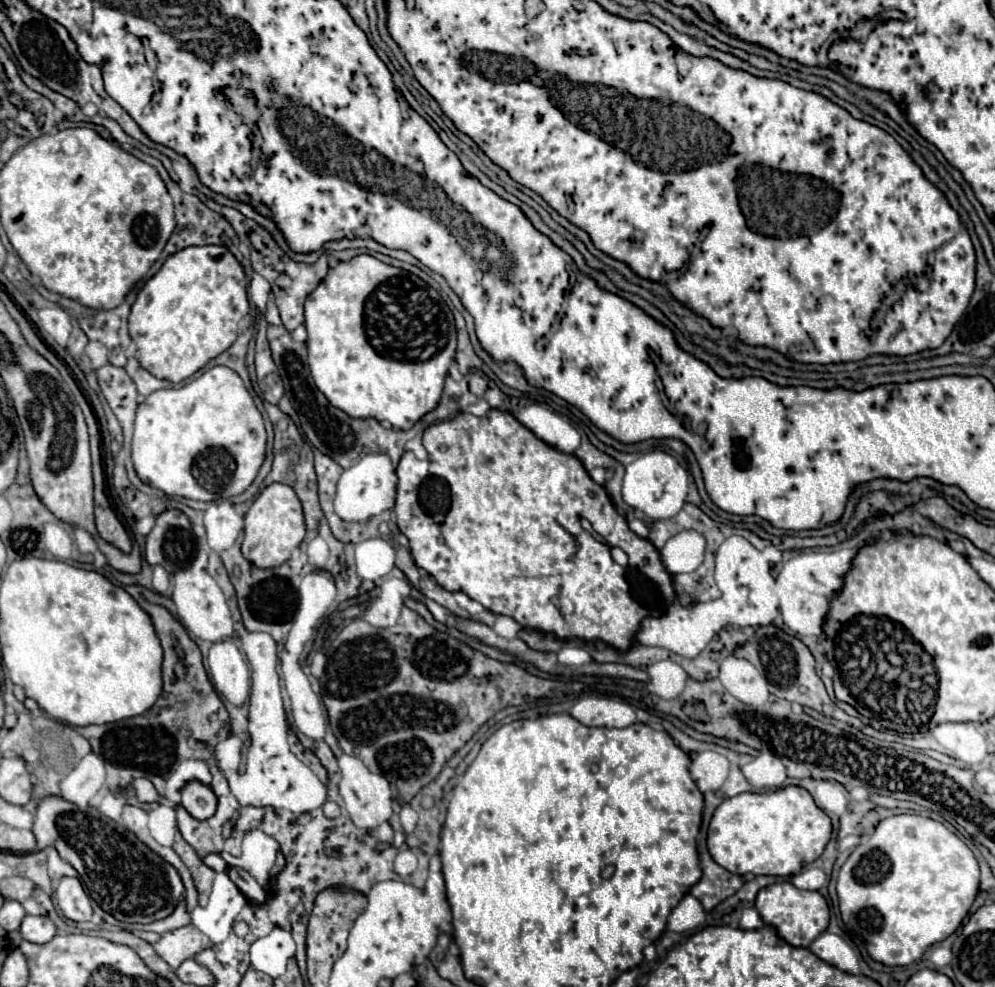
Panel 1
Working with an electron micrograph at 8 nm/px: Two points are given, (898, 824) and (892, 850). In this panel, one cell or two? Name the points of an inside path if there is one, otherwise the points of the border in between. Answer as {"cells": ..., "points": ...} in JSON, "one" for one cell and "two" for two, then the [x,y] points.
{"cells":"one","points":[[893,838]]}

